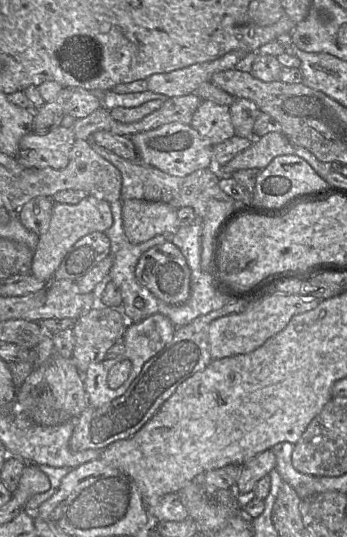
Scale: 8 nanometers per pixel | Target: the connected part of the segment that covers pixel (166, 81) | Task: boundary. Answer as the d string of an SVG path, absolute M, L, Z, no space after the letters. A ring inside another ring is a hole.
M233 50L213 61L193 64L167 73L153 74L146 79L148 90L168 98L195 93L199 85L211 81L215 73L234 69L247 53L249 52Z

